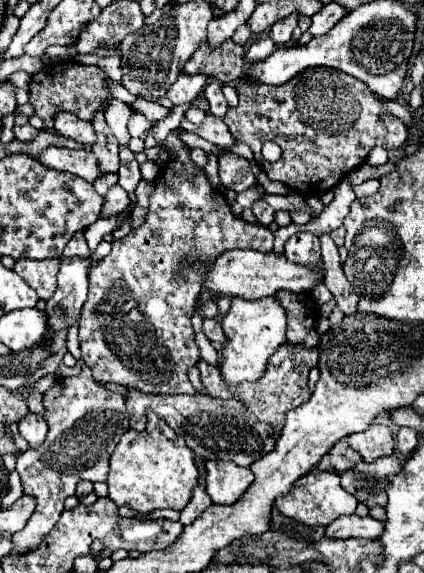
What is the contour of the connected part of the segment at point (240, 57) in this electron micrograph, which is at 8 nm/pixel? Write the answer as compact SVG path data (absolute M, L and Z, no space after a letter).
M234 40L224 42L224 46L216 46L216 50L212 50L208 42L202 42L202 46L184 66L184 74L202 72L210 78L220 80L222 84L236 82L244 74L244 48L246 46L236 44Z

